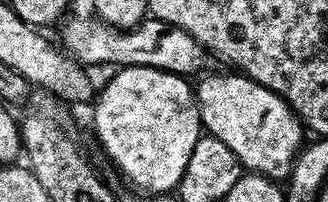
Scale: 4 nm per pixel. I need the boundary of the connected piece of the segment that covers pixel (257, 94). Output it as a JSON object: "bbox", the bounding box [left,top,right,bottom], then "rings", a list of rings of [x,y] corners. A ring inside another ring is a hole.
{"bbox":[194,72,304,183],"rings":[[[228,72],[228,77],[207,77],[203,75],[198,78],[194,86],[195,102],[199,105],[199,120],[202,128],[210,136],[221,139],[229,151],[239,160],[248,173],[259,173],[263,177],[269,177],[272,181],[279,183],[290,178],[291,166],[295,164],[295,158],[299,156],[304,148],[303,133],[304,126],[287,103],[280,99],[276,93],[269,91],[263,85],[249,80],[238,72]]]}

